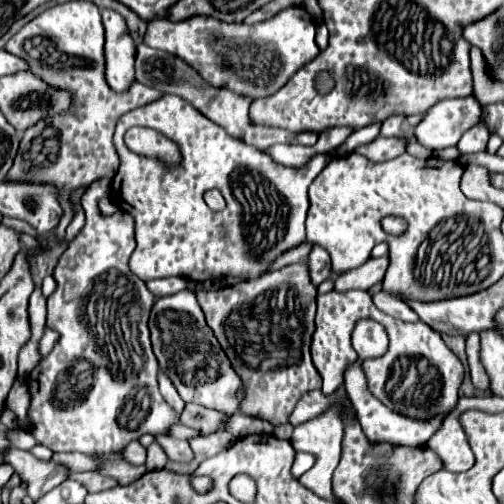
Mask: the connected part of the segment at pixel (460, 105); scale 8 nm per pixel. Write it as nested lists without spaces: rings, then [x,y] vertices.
[[[474,96],[442,100],[422,116],[420,124],[414,128],[414,136],[430,150],[448,148],[478,122],[478,116],[480,102]]]

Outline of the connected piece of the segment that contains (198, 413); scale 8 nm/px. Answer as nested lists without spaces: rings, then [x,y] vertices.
[[[186,404],[184,412],[182,412],[182,422],[204,434],[222,430],[226,426],[228,418],[230,418],[230,414],[224,414],[224,412],[218,412],[212,408],[204,408],[200,404]]]

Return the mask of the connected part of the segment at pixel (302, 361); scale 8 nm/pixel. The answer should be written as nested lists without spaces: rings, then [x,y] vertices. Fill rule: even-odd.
[[[304,262],[288,264],[256,280],[246,280],[230,288],[198,290],[196,298],[206,314],[208,326],[212,328],[232,368],[238,372],[242,380],[240,410],[244,414],[266,418],[274,426],[286,424],[290,418],[290,412],[296,408],[302,394],[306,394],[308,390],[320,388],[320,376],[310,358],[310,342],[314,334],[314,314],[316,314],[316,286],[312,286],[308,278],[306,264]]]

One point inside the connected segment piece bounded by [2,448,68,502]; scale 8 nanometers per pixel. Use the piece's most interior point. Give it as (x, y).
(42, 475)

